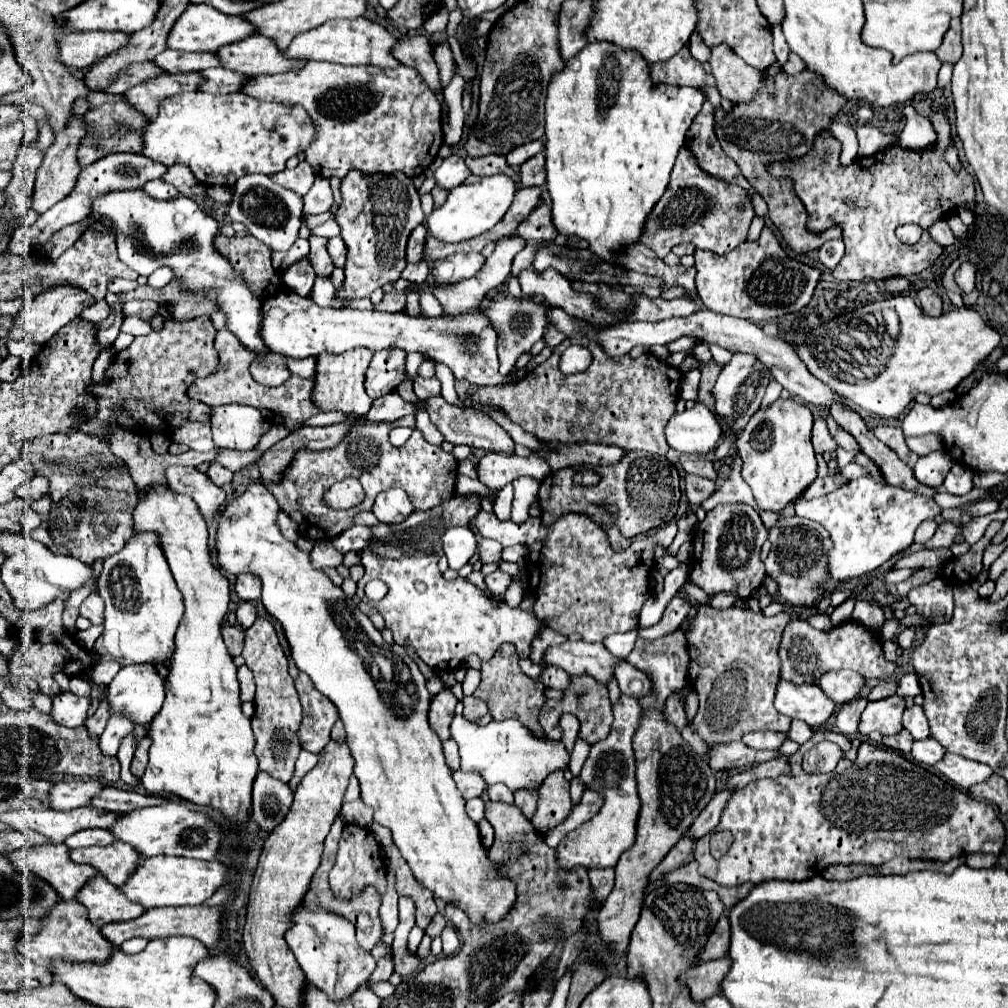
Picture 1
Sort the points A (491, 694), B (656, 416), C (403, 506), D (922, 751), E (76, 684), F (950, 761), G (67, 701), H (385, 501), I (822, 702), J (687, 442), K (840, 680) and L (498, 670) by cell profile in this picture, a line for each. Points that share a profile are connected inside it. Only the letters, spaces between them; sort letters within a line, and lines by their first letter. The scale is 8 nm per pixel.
A L
B
C H
D
E
F
G
I
J
K

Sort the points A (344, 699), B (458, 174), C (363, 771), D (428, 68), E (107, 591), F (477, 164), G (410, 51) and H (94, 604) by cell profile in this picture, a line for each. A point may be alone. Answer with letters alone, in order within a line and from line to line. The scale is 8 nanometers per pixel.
A C
B
D G
E
F
H

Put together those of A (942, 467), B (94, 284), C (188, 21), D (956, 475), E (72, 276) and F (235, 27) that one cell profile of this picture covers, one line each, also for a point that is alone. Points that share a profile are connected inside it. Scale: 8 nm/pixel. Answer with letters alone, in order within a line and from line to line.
A
B E
C F
D

